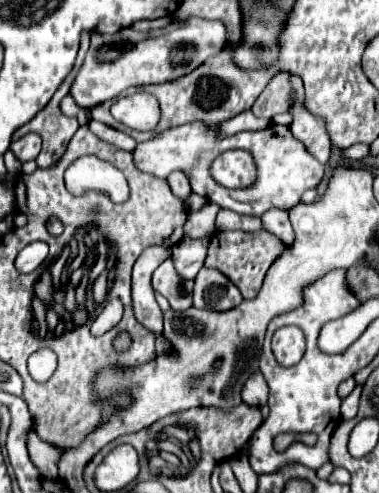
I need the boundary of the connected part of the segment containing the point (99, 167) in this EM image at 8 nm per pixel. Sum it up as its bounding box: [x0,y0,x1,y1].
[66,155,126,203]

